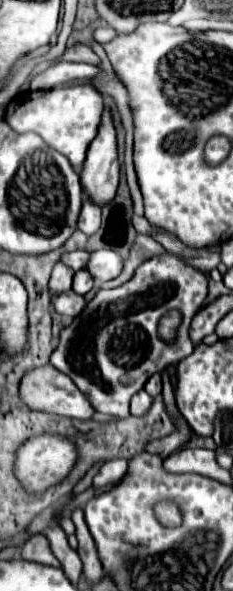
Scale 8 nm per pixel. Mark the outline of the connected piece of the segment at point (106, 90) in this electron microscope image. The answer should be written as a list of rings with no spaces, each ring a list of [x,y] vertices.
[[[92,42],[90,48],[98,54],[100,58],[100,74],[94,76],[90,80],[90,86],[96,86],[96,90],[100,90],[100,94],[106,94],[106,96],[112,96],[116,106],[118,106],[118,112],[120,112],[120,120],[122,120],[122,126],[124,128],[132,128],[132,116],[130,116],[130,108],[128,108],[128,94],[122,86],[122,82],[116,78],[108,58],[106,58],[106,52],[104,48],[98,44],[98,42]]]

